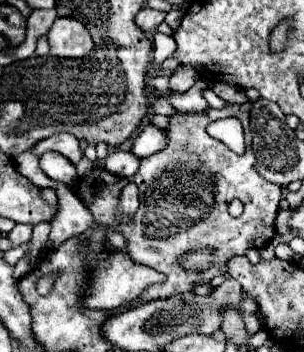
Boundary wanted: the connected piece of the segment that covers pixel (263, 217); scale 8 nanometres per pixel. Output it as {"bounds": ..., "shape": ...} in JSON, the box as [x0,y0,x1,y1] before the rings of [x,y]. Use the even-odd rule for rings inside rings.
{"bounds":[75,102,281,304],"shape":[[[247,102],[241,106],[227,104],[227,108],[223,108],[223,110],[211,108],[201,114],[175,114],[175,116],[171,116],[171,128],[165,130],[165,134],[169,136],[169,146],[157,154],[151,154],[149,158],[141,158],[141,166],[135,176],[119,178],[103,168],[93,168],[83,180],[77,182],[75,194],[85,202],[85,206],[91,210],[95,220],[101,222],[103,226],[119,230],[127,238],[127,248],[123,248],[123,252],[127,252],[135,262],[145,264],[167,276],[165,284],[151,286],[151,290],[143,292],[143,298],[139,298],[139,300],[143,300],[143,304],[151,302],[153,298],[169,298],[173,294],[189,292],[193,288],[193,282],[209,282],[217,274],[225,274],[221,264],[225,264],[227,258],[241,256],[241,254],[245,254],[247,248],[263,248],[265,244],[271,242],[271,238],[275,234],[275,216],[277,216],[277,208],[279,208],[279,200],[281,200],[281,188],[277,184],[263,180],[255,170],[255,154],[251,148],[251,130],[249,130],[249,110],[251,110],[251,104]],[[229,116],[237,118],[243,124],[245,144],[247,144],[243,156],[231,152],[223,142],[211,138],[205,130],[213,120],[229,118]],[[129,182],[137,184],[141,204],[135,212],[135,218],[129,218],[127,222],[117,222],[119,194]],[[233,198],[239,198],[243,202],[243,214],[239,218],[231,218],[227,212],[227,206]],[[193,250],[211,250],[215,256],[215,262],[203,272],[183,270],[183,266],[179,264],[179,258]]]}

